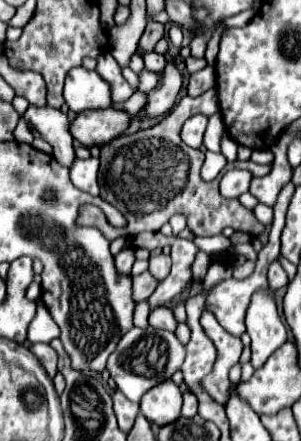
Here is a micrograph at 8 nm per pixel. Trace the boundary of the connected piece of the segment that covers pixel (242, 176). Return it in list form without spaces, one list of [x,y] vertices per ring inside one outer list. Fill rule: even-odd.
[[[231,169],[227,171],[221,179],[221,194],[225,198],[239,198],[243,192],[249,190],[251,174],[241,169]]]

